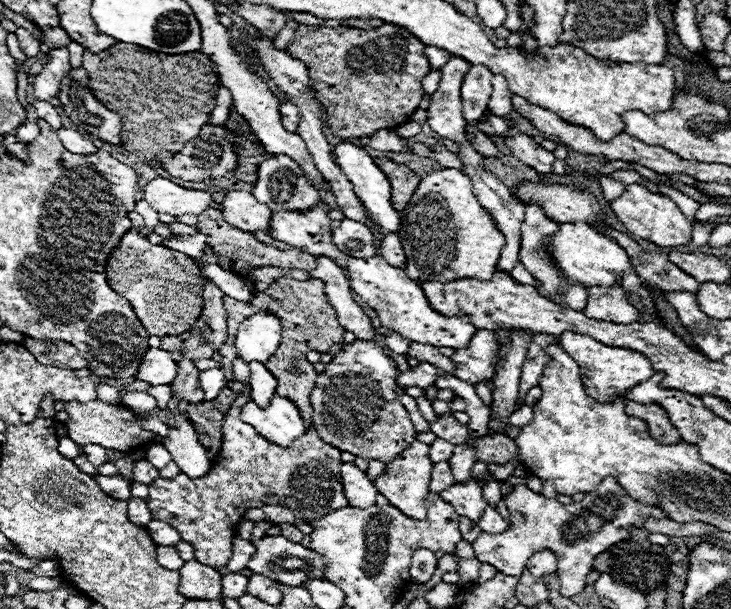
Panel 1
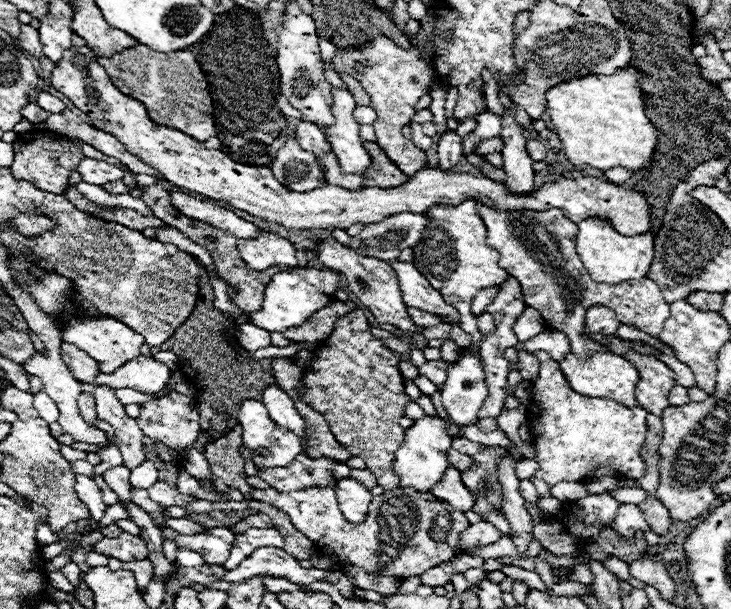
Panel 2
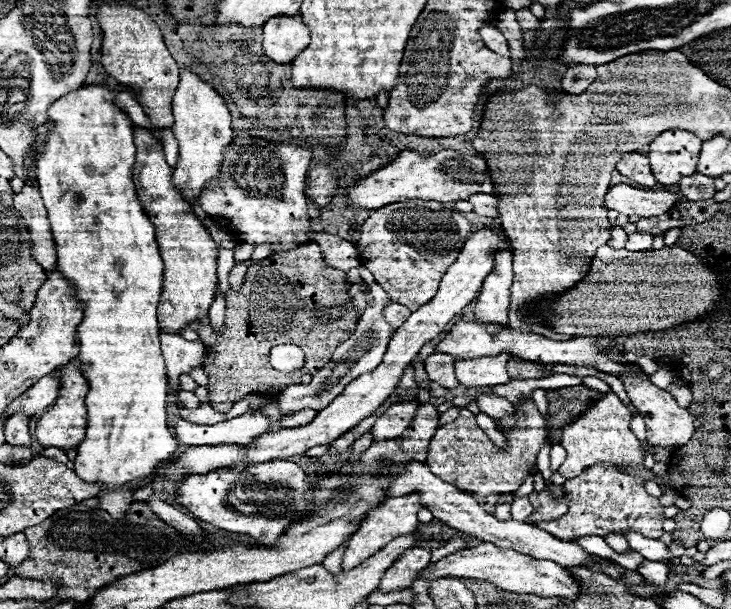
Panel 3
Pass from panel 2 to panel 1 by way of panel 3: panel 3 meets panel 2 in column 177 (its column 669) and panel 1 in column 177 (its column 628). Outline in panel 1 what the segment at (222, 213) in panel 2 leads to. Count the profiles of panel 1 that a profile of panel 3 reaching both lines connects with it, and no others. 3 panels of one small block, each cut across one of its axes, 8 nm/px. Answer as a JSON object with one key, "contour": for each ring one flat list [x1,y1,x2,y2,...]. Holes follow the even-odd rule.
{"contour":[[156,178,152,180,144,192,142,198,162,214,172,214,172,216,182,216,182,214,202,214,214,198,206,194,204,190,188,190,182,188,166,178]]}

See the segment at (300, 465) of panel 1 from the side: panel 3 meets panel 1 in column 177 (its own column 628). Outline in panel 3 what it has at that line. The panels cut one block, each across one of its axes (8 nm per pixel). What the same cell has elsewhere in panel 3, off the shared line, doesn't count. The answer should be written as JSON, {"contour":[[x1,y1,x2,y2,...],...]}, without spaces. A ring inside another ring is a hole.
{"contour":[[602,462,586,468,574,480,564,482,564,492,570,496,568,512,558,520,542,522,542,526,534,524,550,532,552,536,558,536,560,540,576,540,580,536,606,536,610,532,626,534,628,530,640,532,642,536,656,540,664,534,664,506,660,506,658,498,650,496,644,490,642,478,628,476,620,472,614,464]]}

